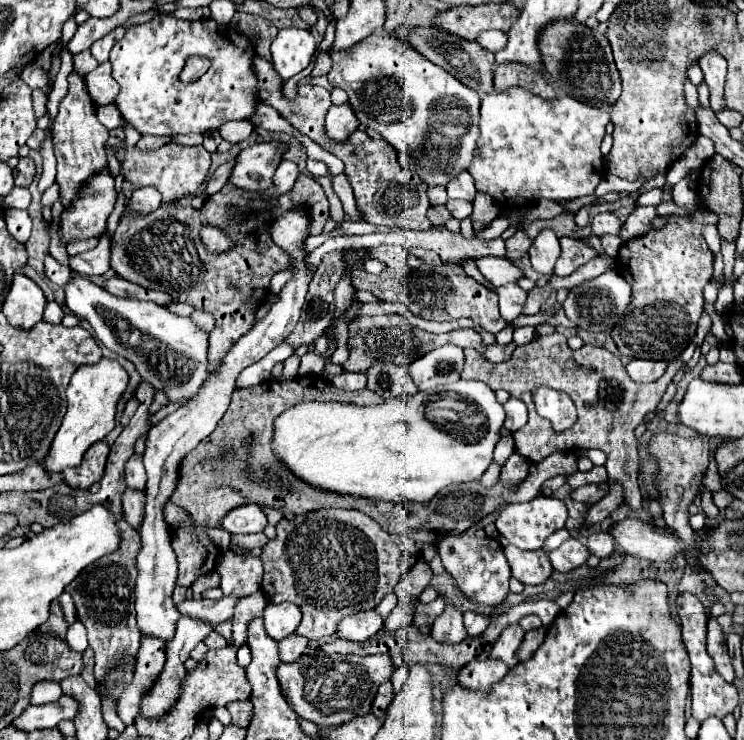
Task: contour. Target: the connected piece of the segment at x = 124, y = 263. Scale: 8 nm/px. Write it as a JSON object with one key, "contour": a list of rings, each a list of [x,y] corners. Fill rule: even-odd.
{"contour":[[[299,174],[289,192],[275,198],[259,196],[235,188],[227,182],[223,190],[207,198],[199,210],[189,202],[161,204],[161,208],[149,214],[125,210],[113,234],[111,268],[133,284],[139,284],[147,290],[167,292],[175,302],[187,302],[195,310],[203,310],[215,316],[215,330],[209,336],[208,352],[210,371],[213,372],[235,344],[235,340],[253,328],[255,312],[269,294],[269,282],[273,274],[287,268],[291,262],[291,256],[287,256],[287,252],[279,248],[269,234],[271,224],[291,208],[307,208],[311,218],[309,234],[321,234],[323,224],[329,218],[329,202],[323,188],[305,174]],[[253,200],[265,202],[267,210],[247,206]],[[231,206],[237,208],[241,220],[233,220],[229,216]],[[203,224],[217,226],[227,236],[231,236],[233,248],[221,254],[211,254],[201,240]]]}

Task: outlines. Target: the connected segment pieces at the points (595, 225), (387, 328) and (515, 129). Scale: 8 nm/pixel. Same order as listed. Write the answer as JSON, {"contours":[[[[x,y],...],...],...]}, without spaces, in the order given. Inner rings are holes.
{"contours":[[[[605,212],[605,214],[597,214],[591,224],[591,234],[593,236],[605,236],[605,234],[617,234],[619,228],[621,228],[621,222],[611,214],[611,212]]],[[[401,314],[365,316],[365,318],[349,324],[349,358],[341,366],[347,372],[367,372],[367,368],[371,368],[371,364],[387,362],[387,360],[409,366],[413,360],[427,354],[441,342],[443,342],[441,336],[413,328]],[[363,342],[365,342],[365,348],[363,348]]],[[[511,86],[505,92],[483,94],[477,140],[479,156],[473,156],[473,162],[469,166],[469,174],[475,180],[475,188],[479,192],[489,194],[499,208],[513,208],[517,206],[517,200],[523,204],[535,204],[539,200],[557,202],[593,194],[605,174],[605,158],[599,146],[607,122],[609,122],[607,112],[587,106],[569,96],[545,100],[521,86]]]]}

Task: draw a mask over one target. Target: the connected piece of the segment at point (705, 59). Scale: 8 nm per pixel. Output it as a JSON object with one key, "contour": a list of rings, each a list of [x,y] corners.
{"contour":[[[705,52],[699,58],[699,66],[703,70],[705,82],[711,92],[711,108],[723,110],[723,88],[725,88],[725,74],[727,74],[727,62],[719,52]]]}

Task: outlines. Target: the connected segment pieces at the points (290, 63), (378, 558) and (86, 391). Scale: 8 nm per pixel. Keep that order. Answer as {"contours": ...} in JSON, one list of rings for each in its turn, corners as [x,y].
{"contours":[[[[301,28],[279,30],[277,38],[271,44],[275,72],[283,80],[289,80],[291,76],[307,68],[307,64],[315,54],[315,48],[317,48],[317,40],[309,30],[301,30]]],[[[321,508],[293,520],[281,518],[277,524],[277,536],[263,546],[263,554],[259,556],[263,562],[263,582],[261,592],[267,594],[271,604],[293,602],[301,608],[303,620],[297,634],[313,638],[331,636],[337,630],[337,624],[351,614],[361,610],[373,610],[381,602],[381,580],[401,580],[401,576],[417,562],[417,546],[409,536],[389,534],[385,532],[373,518],[353,508]]],[[[101,358],[97,364],[85,364],[77,368],[67,388],[69,410],[51,444],[51,456],[47,456],[47,460],[43,462],[43,466],[49,472],[63,472],[63,468],[67,466],[79,466],[89,446],[103,440],[115,428],[117,404],[123,398],[127,386],[129,386],[129,374],[117,360]]]]}

